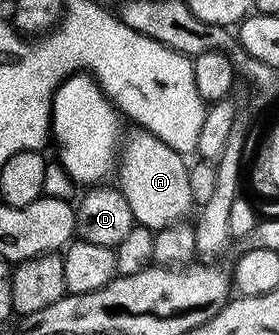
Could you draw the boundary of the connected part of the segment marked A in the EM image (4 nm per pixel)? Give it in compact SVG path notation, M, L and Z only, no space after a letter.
M134 130L121 144L120 158L116 164L116 183L132 209L137 226L147 227L155 233L165 231L175 223L183 222L186 214L195 210L190 168L187 160L182 160L185 159L183 152L164 145L164 141L146 130Z

